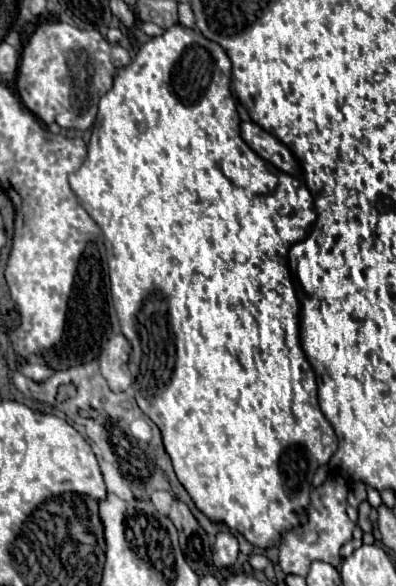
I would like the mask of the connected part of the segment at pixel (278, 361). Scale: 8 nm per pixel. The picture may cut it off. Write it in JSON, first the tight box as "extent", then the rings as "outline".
{"extent":[70,23,338,549],"outline":[[[180,23],[166,29],[162,37],[154,37],[148,43],[140,45],[134,61],[124,69],[118,69],[114,87],[100,97],[98,117],[94,121],[92,137],[88,143],[88,157],[80,165],[80,169],[70,175],[70,185],[84,209],[102,230],[102,236],[96,240],[96,244],[108,269],[114,303],[110,318],[120,319],[122,333],[130,341],[134,351],[132,361],[138,367],[134,385],[132,378],[126,391],[116,393],[124,397],[124,409],[134,411],[136,405],[140,411],[140,415],[134,417],[128,425],[130,435],[138,441],[138,445],[154,441],[158,447],[166,449],[178,481],[184,485],[198,509],[202,509],[202,513],[210,517],[210,521],[228,525],[254,547],[270,549],[282,539],[282,533],[288,533],[290,529],[294,529],[294,525],[302,525],[302,513],[306,511],[306,505],[310,505],[314,471],[330,461],[330,457],[338,449],[338,439],[332,425],[320,411],[316,375],[300,347],[300,305],[292,285],[290,267],[286,265],[290,245],[304,241],[314,227],[314,199],[304,181],[298,181],[296,177],[282,173],[268,161],[262,161],[262,157],[258,157],[240,137],[240,117],[236,111],[236,101],[230,93],[230,67],[230,59],[220,45],[202,37],[194,29],[182,27]]]}

